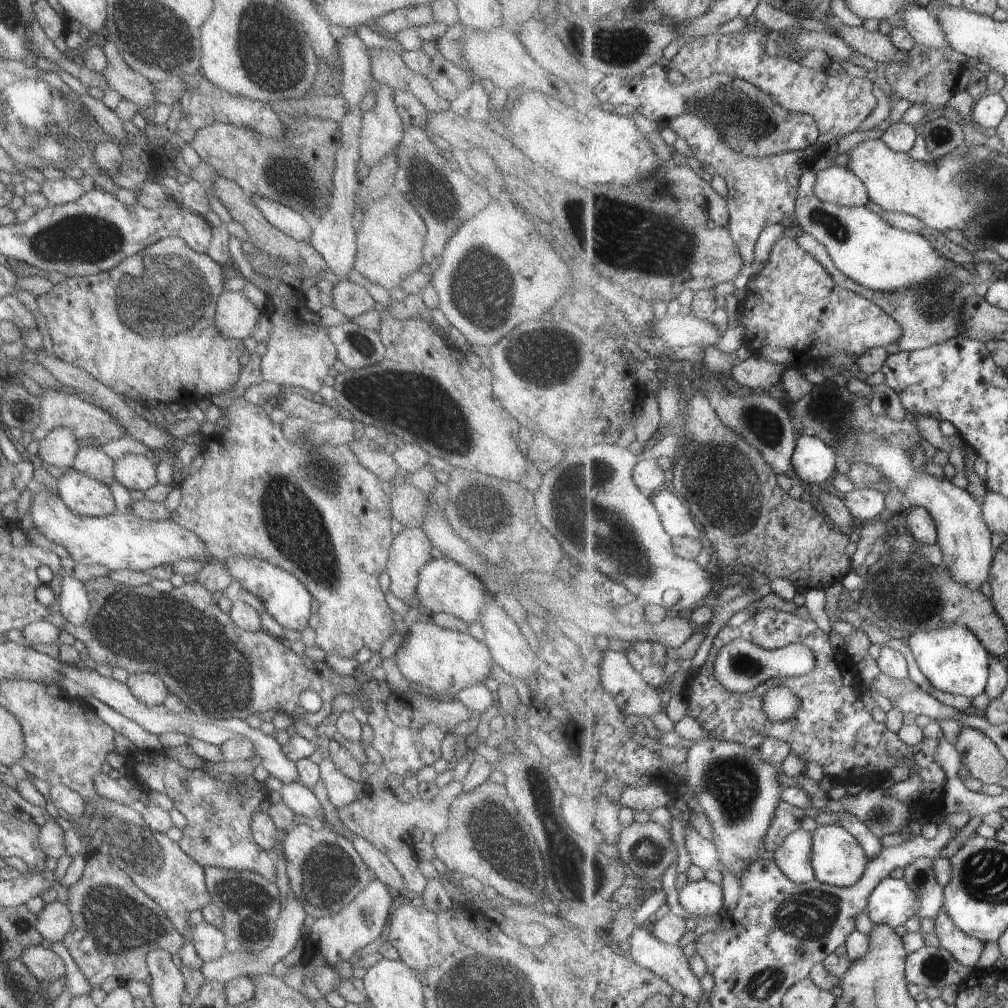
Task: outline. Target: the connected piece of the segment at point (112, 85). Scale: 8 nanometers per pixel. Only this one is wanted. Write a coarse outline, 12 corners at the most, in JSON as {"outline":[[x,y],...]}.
{"outline":[[113,42],[101,48],[105,88],[146,110],[157,100],[145,77],[125,65]]}

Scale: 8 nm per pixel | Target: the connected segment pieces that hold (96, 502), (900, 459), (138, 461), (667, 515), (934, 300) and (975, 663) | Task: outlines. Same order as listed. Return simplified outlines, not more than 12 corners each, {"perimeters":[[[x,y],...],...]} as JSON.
{"perimeters":[[[70,467],[55,478],[70,512],[115,512],[107,486]],[[875,433],[843,439],[838,460],[867,463],[936,521],[943,566],[965,588],[990,578],[995,548],[981,504],[915,470]],[[141,454],[113,462],[113,478],[127,490],[156,484],[156,465]],[[674,490],[648,495],[672,538],[707,542],[705,532]],[[812,234],[795,237],[841,288],[873,300],[901,324],[901,351],[961,337],[963,282],[937,278],[877,292],[835,266]],[[967,626],[907,639],[937,690],[986,693],[992,656]]]}

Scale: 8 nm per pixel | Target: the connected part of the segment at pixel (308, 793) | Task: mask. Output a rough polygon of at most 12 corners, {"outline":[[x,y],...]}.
{"outline":[[299,782],[281,783],[274,795],[295,815],[324,822],[311,789]]}

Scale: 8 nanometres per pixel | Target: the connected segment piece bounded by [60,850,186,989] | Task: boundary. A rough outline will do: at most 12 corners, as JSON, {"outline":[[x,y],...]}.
{"outline":[[95,850],[67,888],[60,942],[90,989],[149,986],[151,950],[186,942]]}

